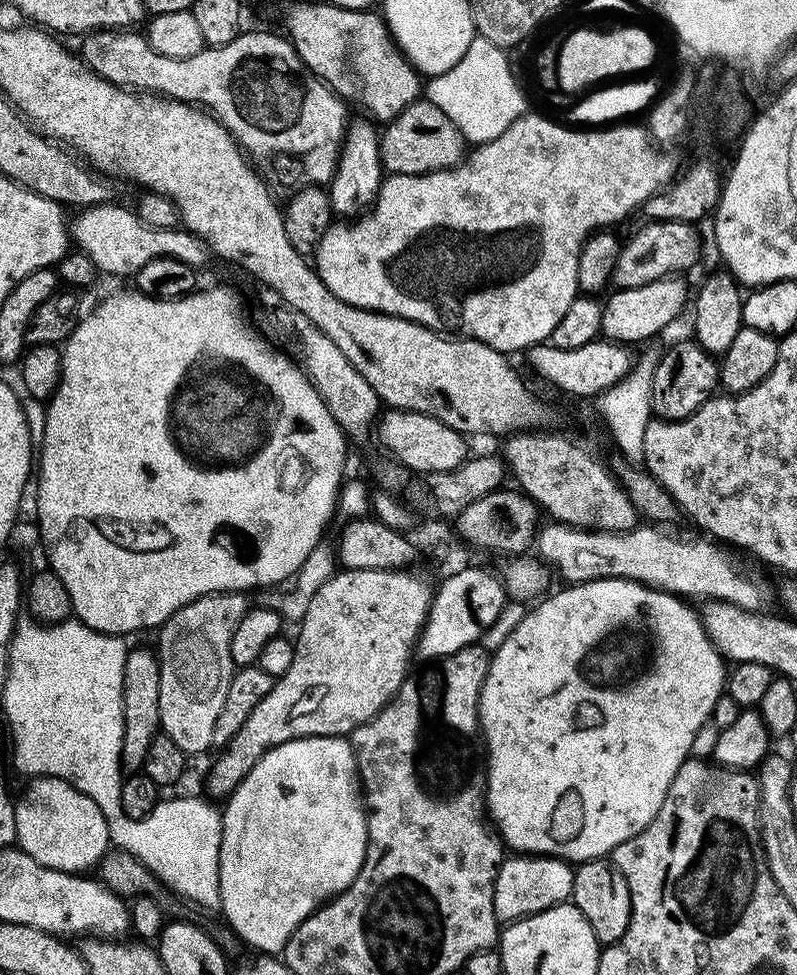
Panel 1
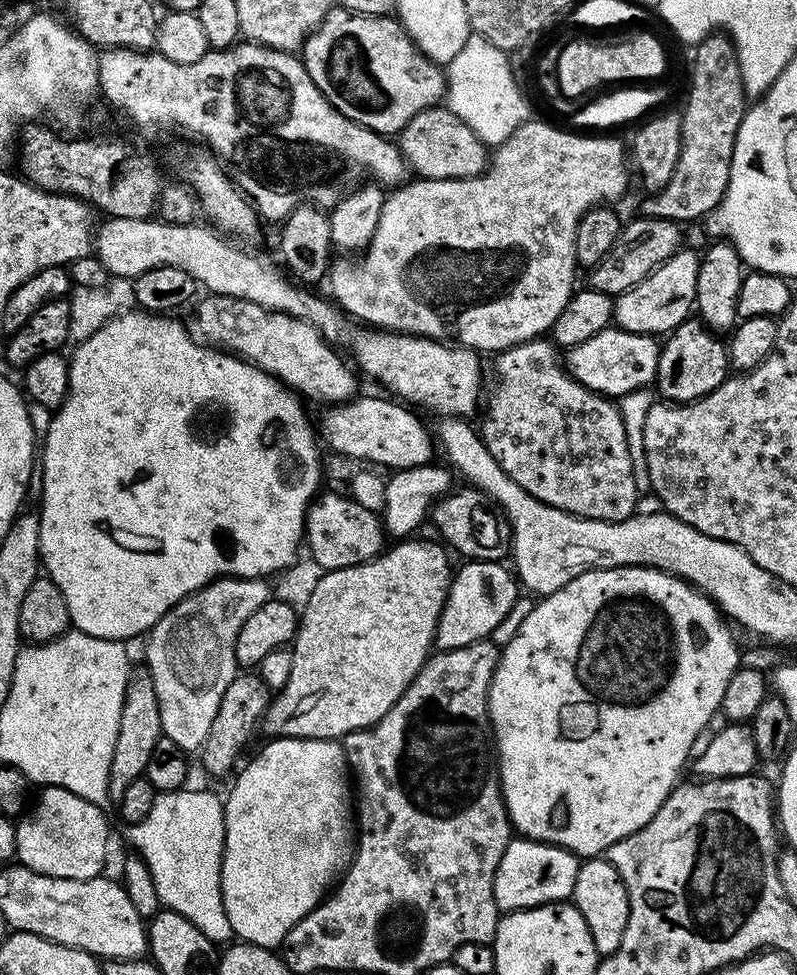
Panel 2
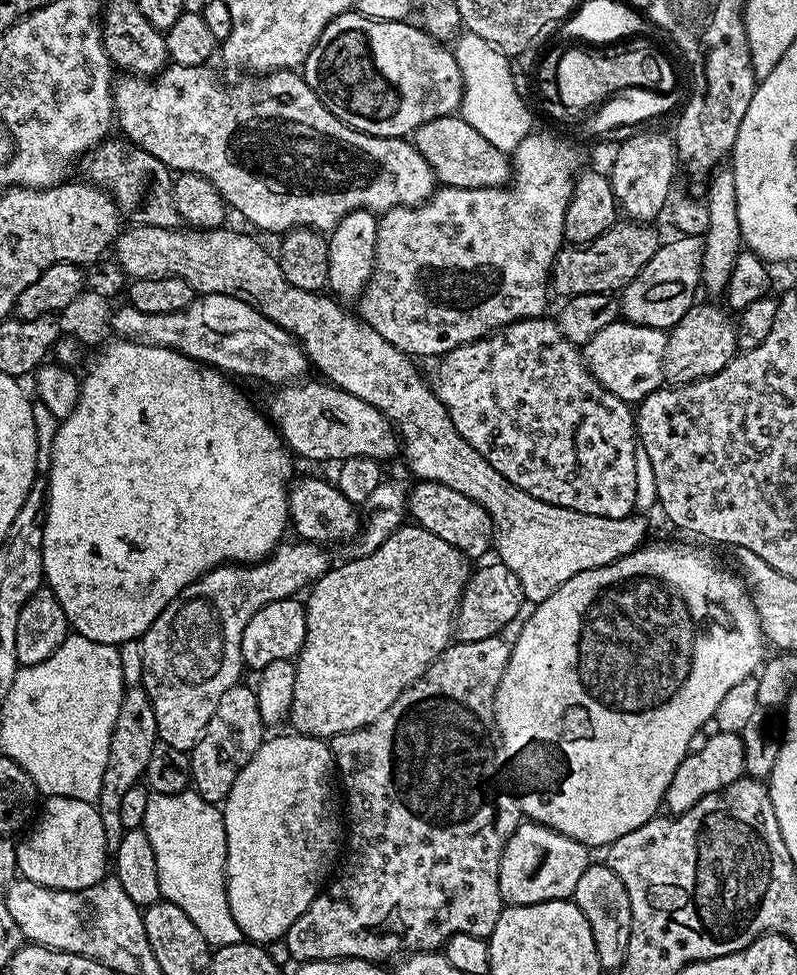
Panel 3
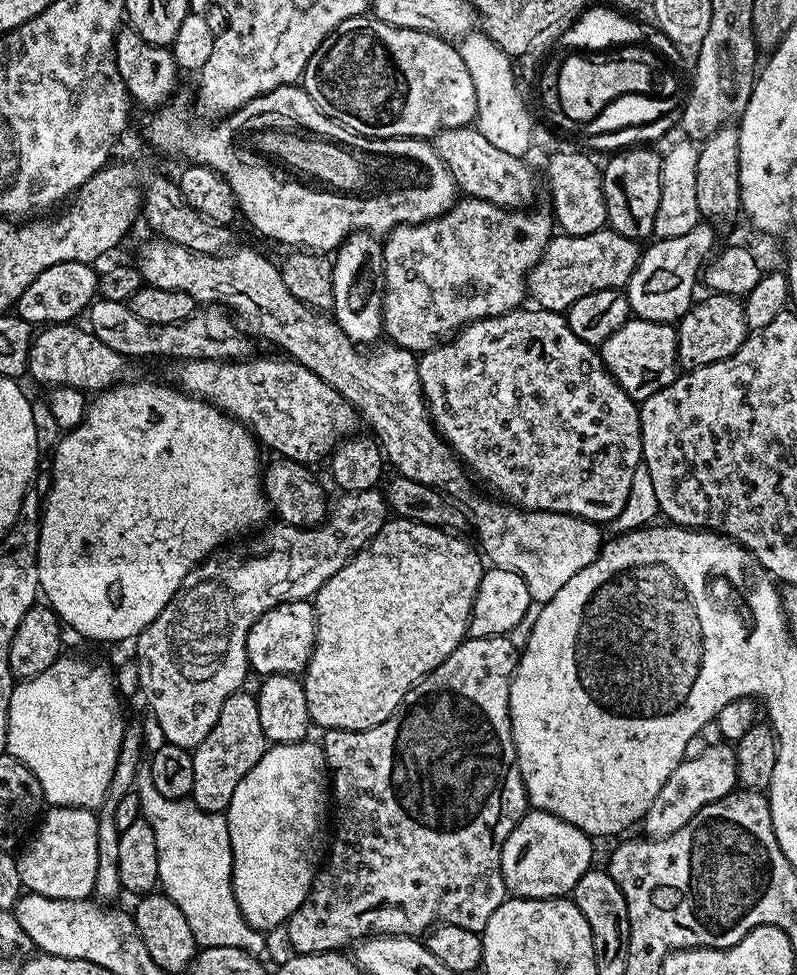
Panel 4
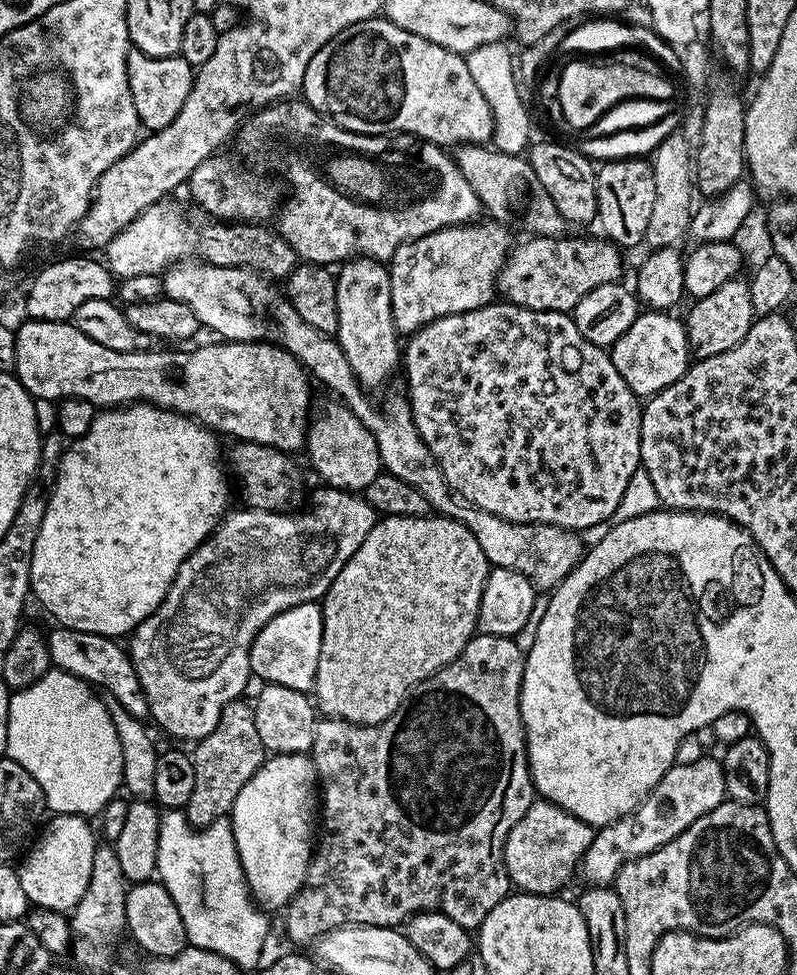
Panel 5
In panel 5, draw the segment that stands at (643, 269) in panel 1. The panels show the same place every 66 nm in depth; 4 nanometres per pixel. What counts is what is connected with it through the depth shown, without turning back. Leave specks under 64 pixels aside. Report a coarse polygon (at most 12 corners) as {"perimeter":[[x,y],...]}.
{"perimeter":[[532,236],[508,253],[499,295],[567,312],[624,272],[607,239]]}

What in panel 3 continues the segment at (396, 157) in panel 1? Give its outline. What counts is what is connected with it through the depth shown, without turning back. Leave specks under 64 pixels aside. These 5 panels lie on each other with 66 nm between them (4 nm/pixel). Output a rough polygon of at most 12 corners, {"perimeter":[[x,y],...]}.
{"perimeter":[[459,114],[410,137],[441,185],[503,188],[509,153]]}

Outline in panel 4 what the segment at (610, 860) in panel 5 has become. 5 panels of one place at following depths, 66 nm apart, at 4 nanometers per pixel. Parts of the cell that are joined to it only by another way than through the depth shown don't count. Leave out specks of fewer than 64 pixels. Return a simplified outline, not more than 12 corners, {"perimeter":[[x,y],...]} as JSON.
{"perimeter":[[704,747],[658,790],[642,828],[674,834],[737,784],[735,747]]}

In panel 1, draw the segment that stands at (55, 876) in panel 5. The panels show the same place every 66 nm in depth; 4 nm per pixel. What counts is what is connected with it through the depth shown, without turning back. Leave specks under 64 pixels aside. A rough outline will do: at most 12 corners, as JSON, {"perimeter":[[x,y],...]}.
{"perimeter":[[37,776],[15,801],[18,847],[80,874],[109,851],[94,798]]}

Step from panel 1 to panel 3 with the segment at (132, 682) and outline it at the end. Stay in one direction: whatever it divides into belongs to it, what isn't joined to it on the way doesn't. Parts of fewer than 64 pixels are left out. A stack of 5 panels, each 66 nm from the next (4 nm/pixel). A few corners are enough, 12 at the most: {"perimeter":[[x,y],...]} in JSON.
{"perimeter":[[143,686],[129,687],[110,738],[98,801],[115,850],[126,829],[118,809],[144,780],[157,739]]}

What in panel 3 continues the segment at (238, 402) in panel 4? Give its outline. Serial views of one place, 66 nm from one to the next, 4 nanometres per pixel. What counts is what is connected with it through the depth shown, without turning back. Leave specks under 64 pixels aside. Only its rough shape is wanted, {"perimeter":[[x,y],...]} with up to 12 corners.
{"perimeter":[[323,379],[281,387],[270,419],[308,460],[385,462],[398,433]]}

